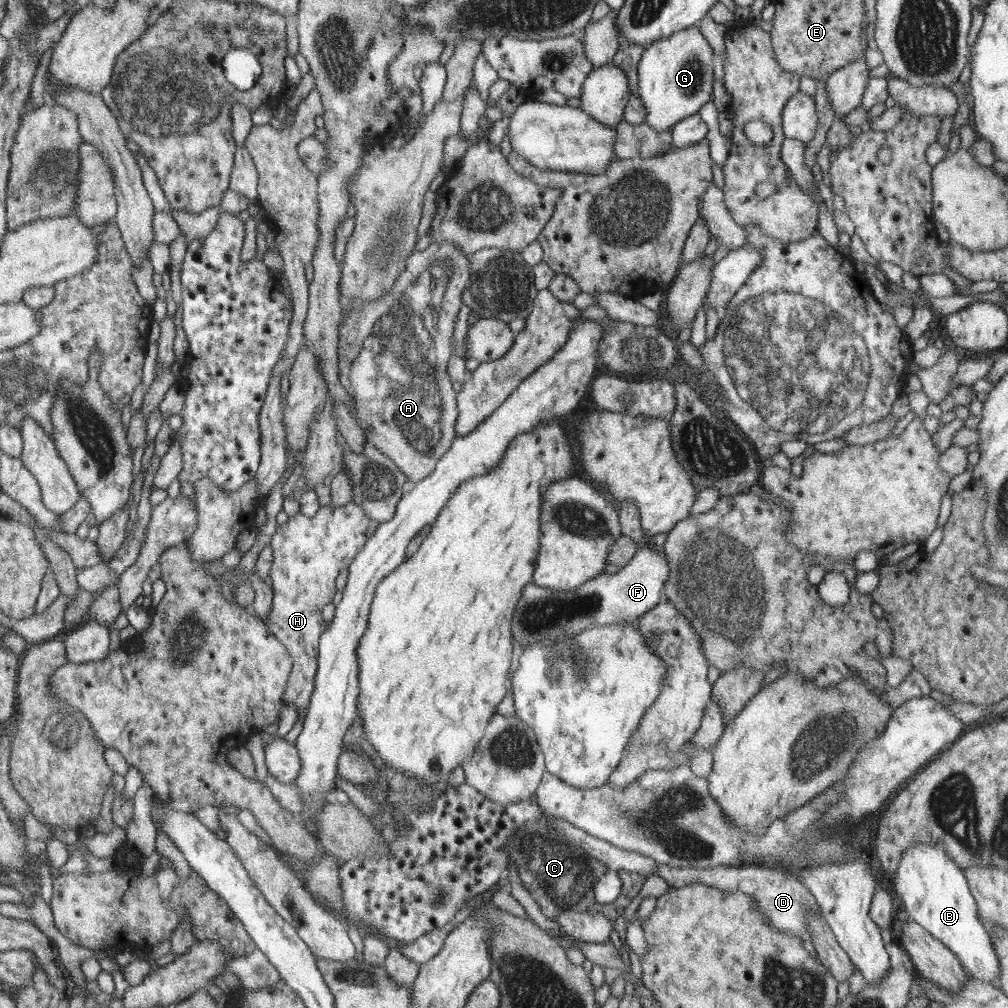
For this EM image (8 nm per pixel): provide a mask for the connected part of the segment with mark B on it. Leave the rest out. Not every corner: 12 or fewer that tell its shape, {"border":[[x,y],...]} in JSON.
{"border":[[916,844],[889,883],[905,914],[968,974],[999,986],[966,876]]}

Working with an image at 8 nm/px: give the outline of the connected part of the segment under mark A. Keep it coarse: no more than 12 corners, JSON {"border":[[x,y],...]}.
{"border":[[432,242],[339,327],[351,416],[404,472],[458,437],[468,255]]}

